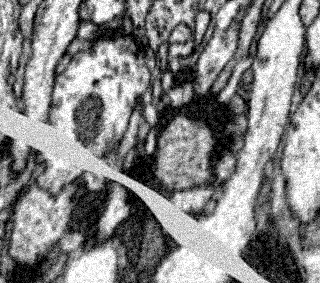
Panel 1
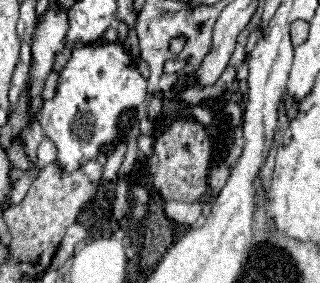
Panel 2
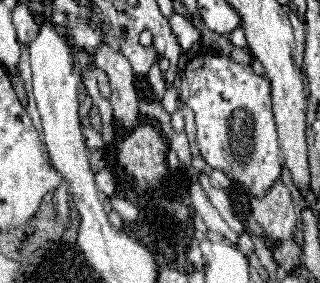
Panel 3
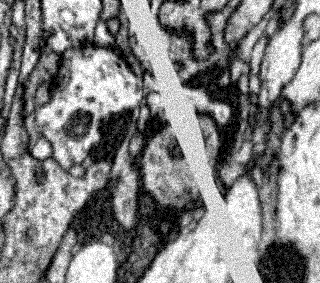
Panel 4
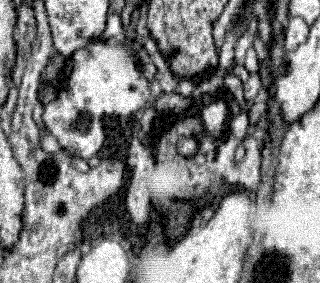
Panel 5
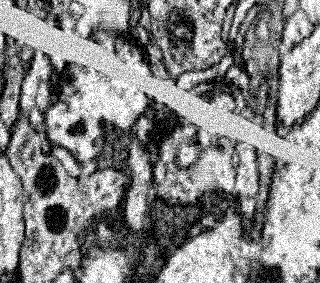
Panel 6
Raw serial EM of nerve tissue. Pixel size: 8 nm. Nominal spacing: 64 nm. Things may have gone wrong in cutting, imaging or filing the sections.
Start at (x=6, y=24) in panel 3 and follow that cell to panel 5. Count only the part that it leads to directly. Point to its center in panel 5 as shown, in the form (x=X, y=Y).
(x=298, y=90)

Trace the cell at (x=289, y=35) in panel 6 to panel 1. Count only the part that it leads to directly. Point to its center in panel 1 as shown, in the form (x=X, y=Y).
(x=309, y=10)

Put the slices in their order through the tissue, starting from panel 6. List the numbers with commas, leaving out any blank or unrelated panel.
6, 5, 4, 2, 1, 3

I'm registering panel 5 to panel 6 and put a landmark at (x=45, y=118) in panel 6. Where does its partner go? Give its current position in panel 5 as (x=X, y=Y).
(x=48, y=111)

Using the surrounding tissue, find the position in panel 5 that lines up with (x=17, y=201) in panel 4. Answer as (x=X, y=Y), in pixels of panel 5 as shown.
(x=23, y=199)

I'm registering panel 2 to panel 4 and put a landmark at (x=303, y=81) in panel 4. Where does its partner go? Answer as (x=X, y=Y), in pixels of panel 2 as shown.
(x=298, y=83)

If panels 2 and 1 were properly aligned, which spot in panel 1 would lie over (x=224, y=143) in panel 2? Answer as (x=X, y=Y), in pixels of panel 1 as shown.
(x=231, y=131)

